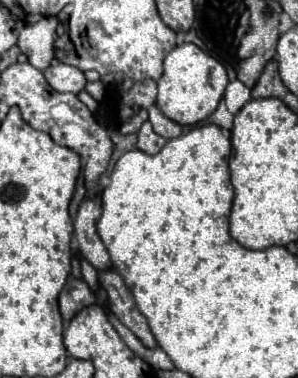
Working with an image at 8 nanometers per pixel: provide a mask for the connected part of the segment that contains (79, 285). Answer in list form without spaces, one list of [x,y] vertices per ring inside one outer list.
[[[70,277],[68,283],[64,285],[62,293],[60,293],[58,303],[60,303],[60,313],[62,313],[62,319],[64,319],[64,325],[68,325],[70,319],[78,311],[82,311],[84,307],[96,303],[96,295],[92,293],[92,289],[88,287],[86,281]]]

